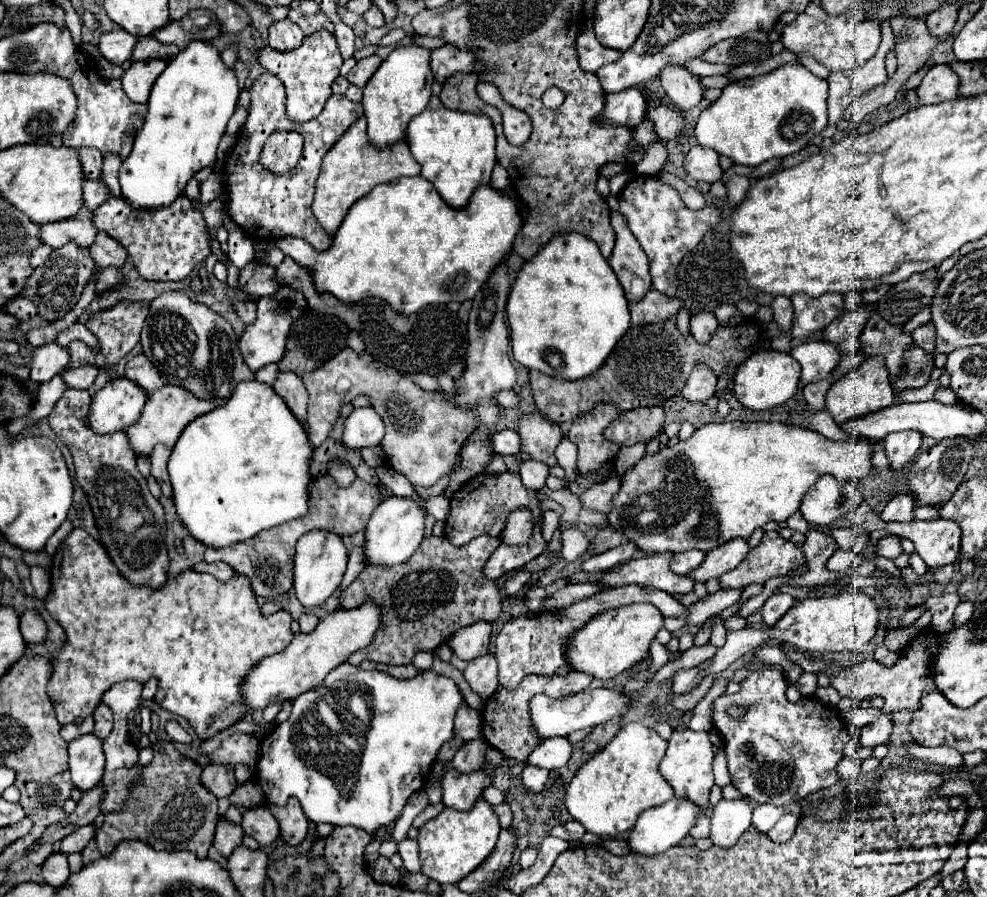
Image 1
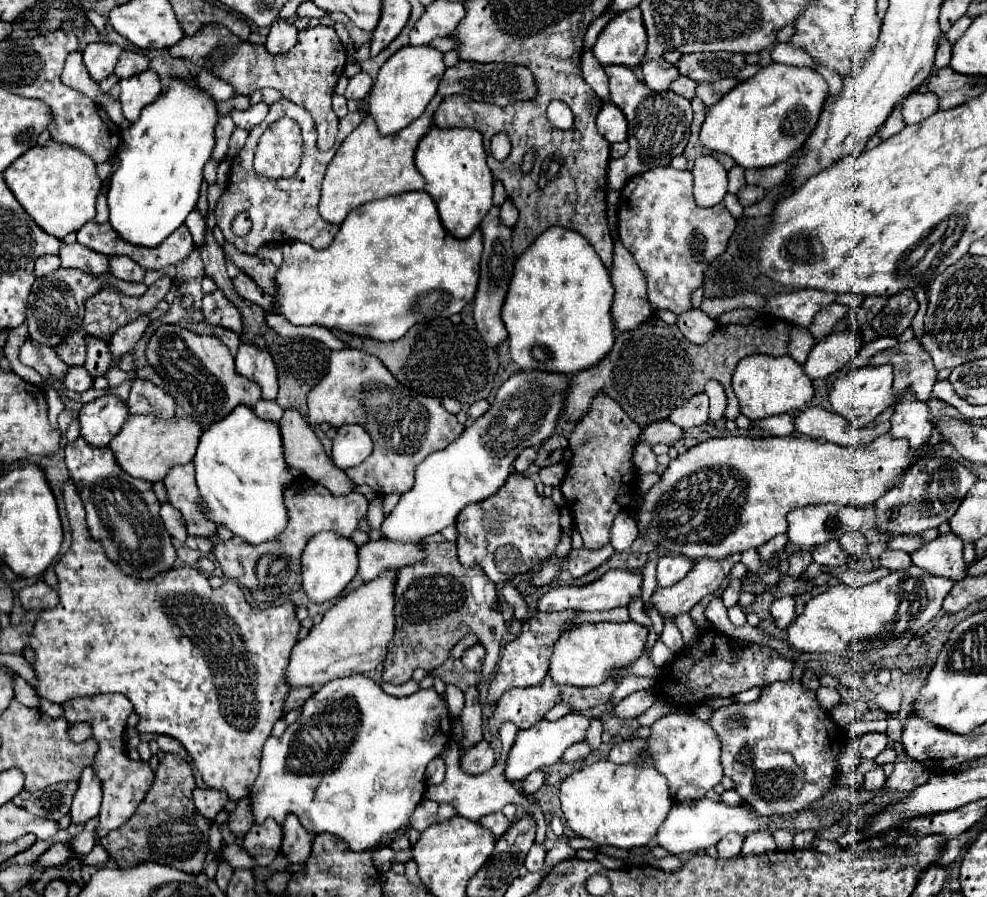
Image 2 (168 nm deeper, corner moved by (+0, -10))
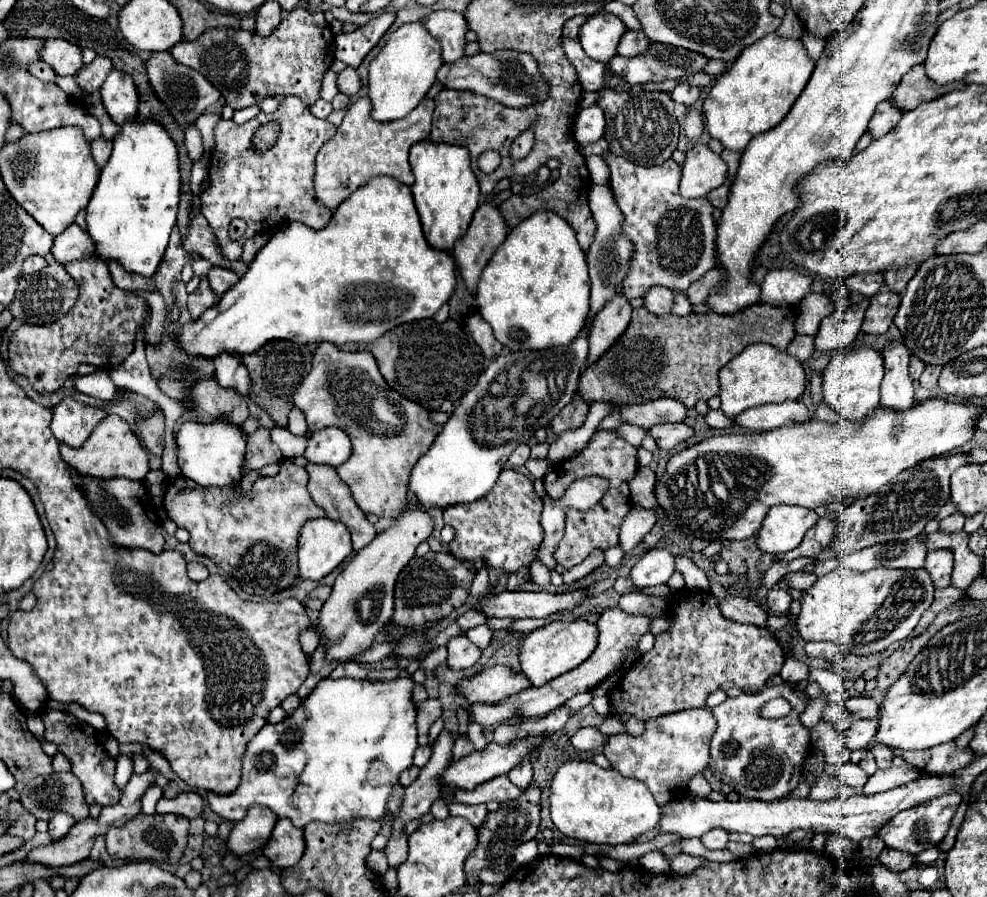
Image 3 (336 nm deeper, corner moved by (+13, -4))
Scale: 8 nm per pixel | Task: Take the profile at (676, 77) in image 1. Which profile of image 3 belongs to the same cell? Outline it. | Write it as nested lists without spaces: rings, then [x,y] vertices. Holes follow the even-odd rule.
[[[626,30],[620,44],[618,44],[618,54],[632,58],[638,54],[644,54],[648,50],[648,38],[642,30]]]

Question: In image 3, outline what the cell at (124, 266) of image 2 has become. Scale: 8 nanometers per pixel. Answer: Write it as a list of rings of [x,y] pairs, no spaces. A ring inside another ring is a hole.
[[[108,264],[108,268],[110,268],[114,284],[122,290],[156,290],[154,278],[144,278],[140,274],[124,272],[124,268],[120,268],[118,264]]]

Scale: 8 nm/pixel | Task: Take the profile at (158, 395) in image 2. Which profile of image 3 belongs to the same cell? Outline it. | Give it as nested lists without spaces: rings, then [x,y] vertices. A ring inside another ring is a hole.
[[[154,412],[154,416],[138,422],[138,432],[142,436],[142,442],[146,444],[148,452],[154,456],[162,456],[164,450],[164,414]]]

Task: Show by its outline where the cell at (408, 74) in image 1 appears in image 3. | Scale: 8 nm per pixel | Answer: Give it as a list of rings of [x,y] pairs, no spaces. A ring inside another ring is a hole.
[[[422,22],[400,26],[384,44],[380,54],[370,64],[370,100],[372,118],[378,122],[400,120],[412,112],[436,82],[436,72],[444,64],[440,42],[430,36]]]

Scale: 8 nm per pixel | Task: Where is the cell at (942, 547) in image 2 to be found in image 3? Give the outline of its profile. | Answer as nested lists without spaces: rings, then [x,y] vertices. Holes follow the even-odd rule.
[[[928,552],[924,568],[932,576],[932,582],[936,588],[950,586],[950,576],[952,576],[952,554],[950,552]]]

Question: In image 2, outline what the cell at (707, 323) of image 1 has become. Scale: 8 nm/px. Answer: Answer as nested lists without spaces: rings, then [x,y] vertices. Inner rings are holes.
[[[691,308],[689,312],[681,314],[679,320],[677,320],[677,326],[681,330],[681,334],[691,340],[693,344],[705,344],[715,328],[717,328],[717,322],[713,318],[709,318],[703,310],[697,310],[697,308]]]

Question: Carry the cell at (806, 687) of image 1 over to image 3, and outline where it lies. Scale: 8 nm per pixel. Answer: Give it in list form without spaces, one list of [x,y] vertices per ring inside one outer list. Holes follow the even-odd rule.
[[[808,642],[806,644],[806,654],[814,656],[814,658],[832,660],[834,656],[842,654],[842,650],[836,644],[830,644],[830,642]]]

